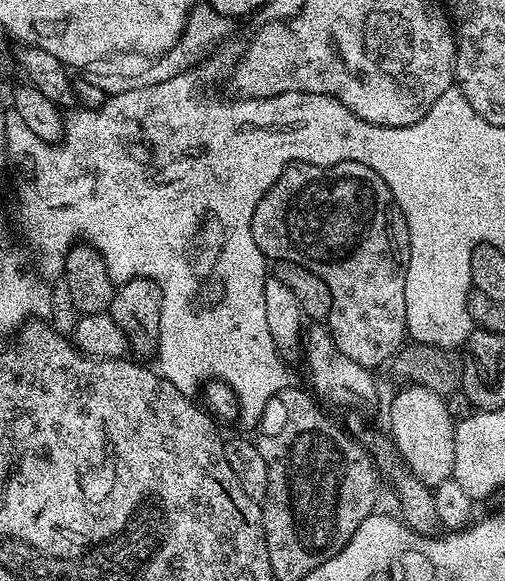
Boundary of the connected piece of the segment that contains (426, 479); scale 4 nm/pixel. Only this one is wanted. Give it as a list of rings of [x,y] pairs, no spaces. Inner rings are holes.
[[[405,386],[389,406],[389,429],[401,461],[423,484],[436,488],[452,478],[455,468],[455,423],[445,407],[445,398],[422,386]]]

